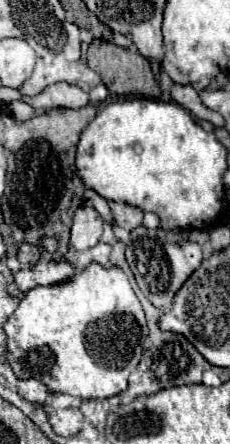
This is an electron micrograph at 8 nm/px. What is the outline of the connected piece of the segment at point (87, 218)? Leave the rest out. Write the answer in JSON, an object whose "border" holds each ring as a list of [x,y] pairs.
{"border":[[[79,207],[73,215],[71,245],[77,251],[85,251],[99,243],[103,233],[103,221],[93,207]]]}

